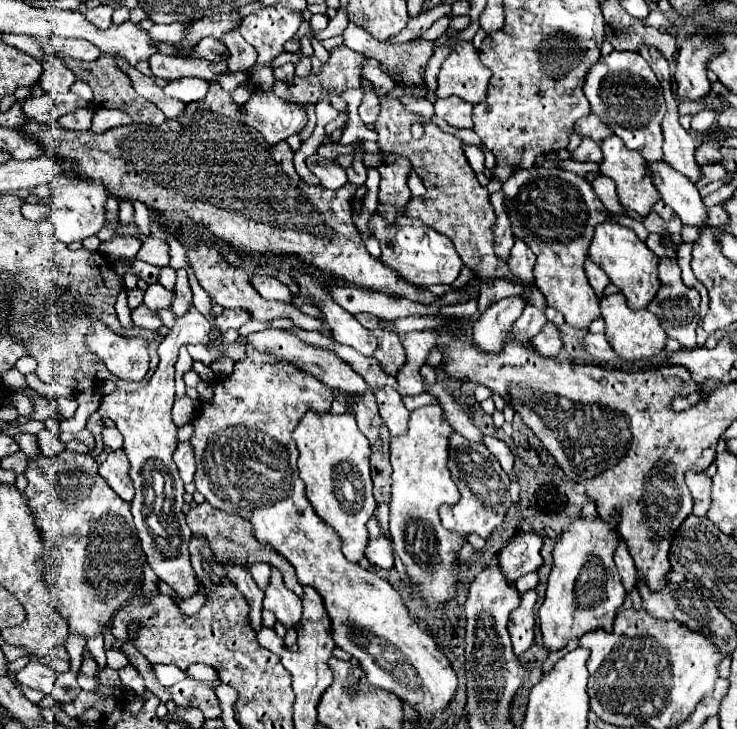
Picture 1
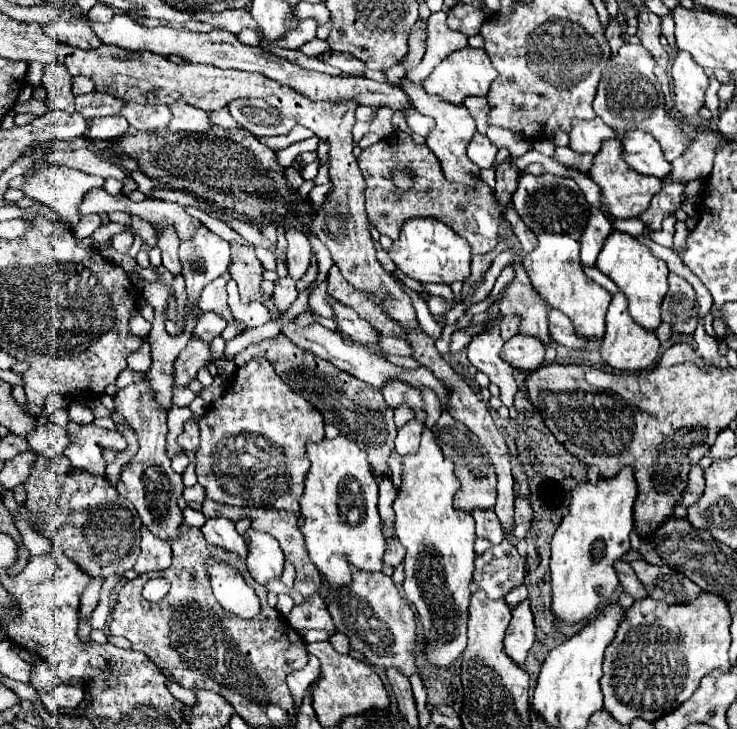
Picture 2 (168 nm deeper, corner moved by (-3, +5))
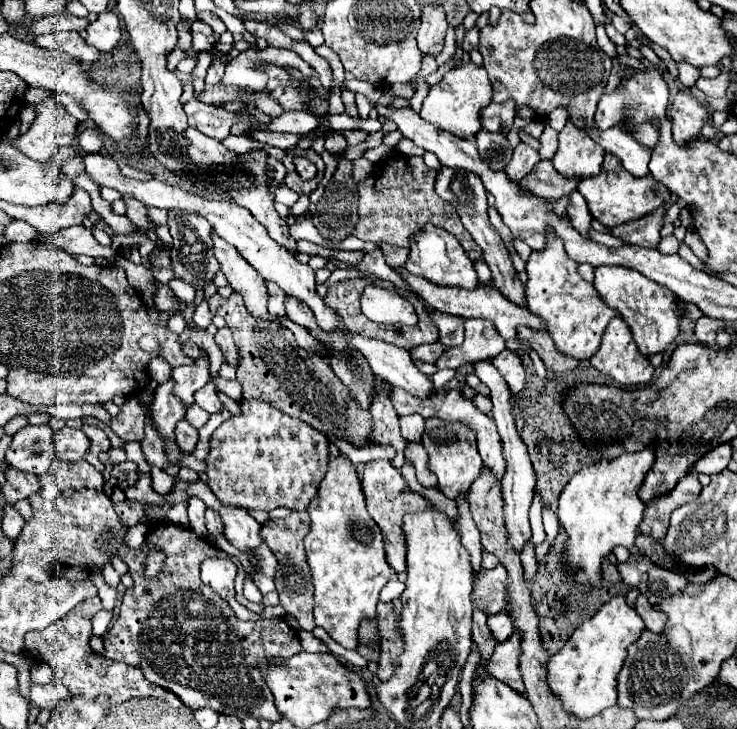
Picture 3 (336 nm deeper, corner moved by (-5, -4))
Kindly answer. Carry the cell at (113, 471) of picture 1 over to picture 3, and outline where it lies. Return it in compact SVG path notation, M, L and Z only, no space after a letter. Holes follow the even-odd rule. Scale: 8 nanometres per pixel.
M68 426L62 430L56 430L52 440L54 440L56 454L64 460L82 460L84 452L88 450L88 438L84 436L84 432Z

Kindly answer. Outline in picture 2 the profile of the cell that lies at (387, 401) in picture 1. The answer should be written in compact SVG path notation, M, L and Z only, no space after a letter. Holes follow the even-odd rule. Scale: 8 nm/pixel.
M410 419L404 427L400 427L396 437L396 453L398 455L414 453L418 449L420 433L422 433L422 423L418 423L416 419Z

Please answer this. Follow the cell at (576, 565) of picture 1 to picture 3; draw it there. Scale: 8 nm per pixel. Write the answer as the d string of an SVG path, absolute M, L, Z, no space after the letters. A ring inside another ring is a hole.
M648 446L646 450L634 454L620 454L618 458L600 460L592 466L584 466L570 478L570 482L560 492L556 514L566 530L564 556L570 570L576 574L576 582L600 584L602 558L608 558L614 546L632 548L644 512L644 504L638 498L638 490L644 482L646 472L654 464L654 452L656 450Z

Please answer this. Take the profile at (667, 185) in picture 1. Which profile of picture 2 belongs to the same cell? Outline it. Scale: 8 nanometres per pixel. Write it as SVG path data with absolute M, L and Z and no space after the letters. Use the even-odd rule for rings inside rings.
M634 129L620 139L624 143L624 159L634 171L642 175L654 175L662 181L672 173L672 165L664 159L658 141L650 133Z

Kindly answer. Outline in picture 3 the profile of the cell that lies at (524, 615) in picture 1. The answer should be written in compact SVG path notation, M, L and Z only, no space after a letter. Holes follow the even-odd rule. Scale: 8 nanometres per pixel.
M510 636L504 644L494 648L494 654L488 658L484 672L490 674L492 678L504 682L512 690L524 694L524 682L518 670L518 656L520 656L520 640L518 636Z

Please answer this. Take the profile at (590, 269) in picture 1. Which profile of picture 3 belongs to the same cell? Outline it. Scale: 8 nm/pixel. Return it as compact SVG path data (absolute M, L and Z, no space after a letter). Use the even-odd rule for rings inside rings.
M572 190L572 192L568 194L568 198L570 198L568 218L570 218L572 226L574 226L576 230L580 230L580 234L584 234L584 238L586 238L586 236L588 236L588 230L590 230L590 222L592 222L592 216L588 214L588 206L586 206L582 194L576 192L576 190Z

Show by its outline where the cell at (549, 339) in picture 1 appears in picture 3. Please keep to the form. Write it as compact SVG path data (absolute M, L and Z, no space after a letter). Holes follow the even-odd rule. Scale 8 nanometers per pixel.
M504 350L500 352L496 358L492 358L492 364L496 366L496 370L502 374L502 378L506 380L508 384L508 390L510 394L518 394L524 390L526 386L526 380L524 380L524 366L522 366L522 360L516 352L510 352L510 350Z

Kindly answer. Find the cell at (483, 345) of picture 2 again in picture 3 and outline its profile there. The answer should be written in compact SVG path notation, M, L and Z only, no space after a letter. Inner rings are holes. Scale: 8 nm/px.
M482 360L476 362L474 366L476 376L490 388L490 400L494 404L492 414L494 414L494 422L500 430L500 438L502 438L502 446L504 446L504 458L506 458L506 474L502 480L502 496L504 496L504 520L506 520L506 530L508 530L508 540L512 544L512 548L516 552L522 552L524 544L530 540L530 522L528 522L528 508L532 504L532 496L534 496L534 486L536 486L536 478L534 478L534 470L532 470L532 462L528 458L526 446L514 426L514 418L510 414L510 394L506 388L504 378L500 376L500 372L492 366L490 360Z

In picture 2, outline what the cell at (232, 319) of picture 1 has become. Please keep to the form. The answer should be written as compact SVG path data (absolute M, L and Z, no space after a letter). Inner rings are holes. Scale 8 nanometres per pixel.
M206 311L198 319L198 323L194 327L194 335L202 337L206 343L210 343L214 337L218 337L226 329L226 325L228 325L228 321L222 315L218 315L214 311Z

